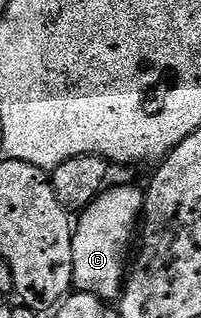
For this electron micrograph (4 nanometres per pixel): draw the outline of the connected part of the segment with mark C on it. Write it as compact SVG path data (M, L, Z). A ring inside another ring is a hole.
M113 185L80 214L73 231L74 288L78 292L95 294L106 301L119 299L127 273L128 245L134 231L136 234L145 197L141 187Z

